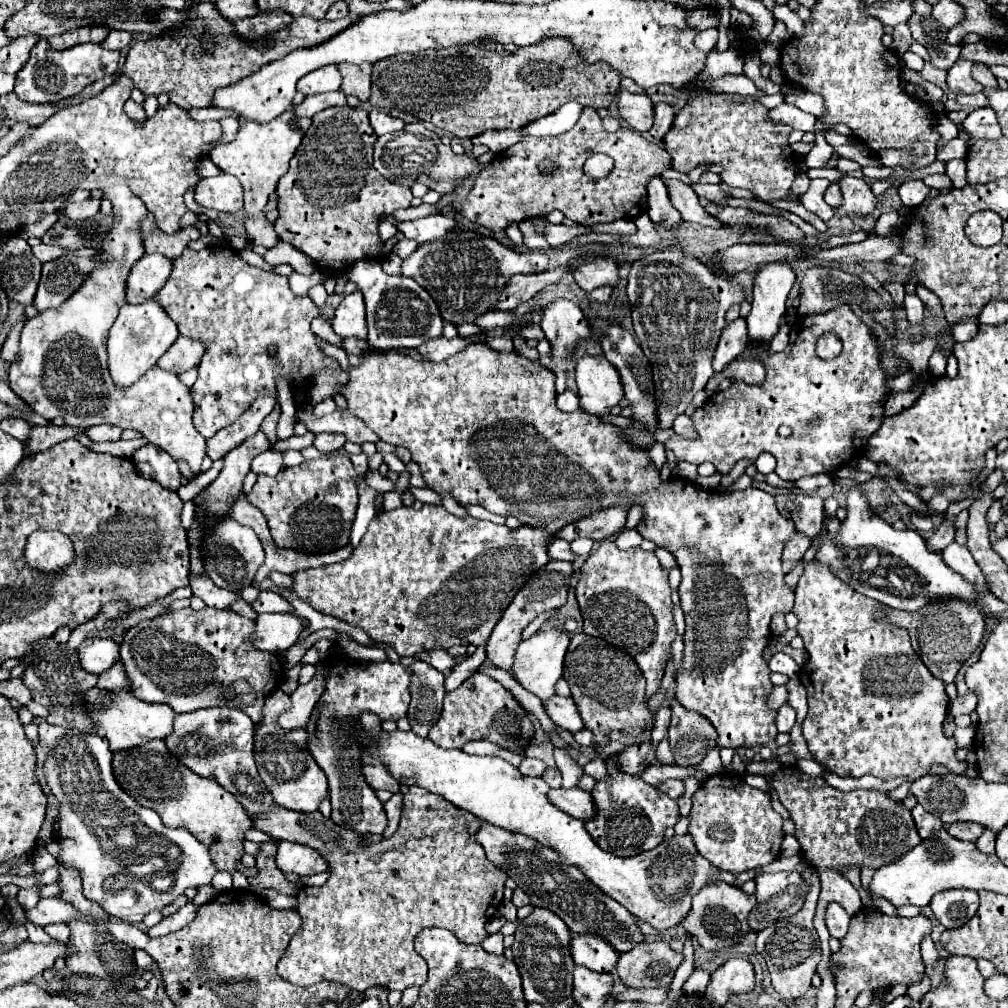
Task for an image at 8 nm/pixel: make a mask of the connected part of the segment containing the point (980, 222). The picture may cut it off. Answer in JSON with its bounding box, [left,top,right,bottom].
[966,209,1002,247]

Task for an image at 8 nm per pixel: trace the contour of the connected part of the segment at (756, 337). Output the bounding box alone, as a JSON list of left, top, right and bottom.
[746,263,796,343]

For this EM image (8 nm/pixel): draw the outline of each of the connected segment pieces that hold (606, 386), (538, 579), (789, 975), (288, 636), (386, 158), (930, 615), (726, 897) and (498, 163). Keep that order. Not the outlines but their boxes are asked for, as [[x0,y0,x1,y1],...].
[[576,355,624,417],[486,561,572,673],[756,867,820,999],[248,613,304,655],[374,123,482,195],[876,601,984,683],[684,881,756,951],[462,107,671,233]]

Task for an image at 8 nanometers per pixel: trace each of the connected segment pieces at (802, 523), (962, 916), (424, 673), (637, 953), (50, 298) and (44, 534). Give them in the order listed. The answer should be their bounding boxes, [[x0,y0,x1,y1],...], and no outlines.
[[776,493,824,537],[930,889,978,927],[408,661,446,737],[616,943,682,987],[34,255,96,311],[24,531,74,571]]

